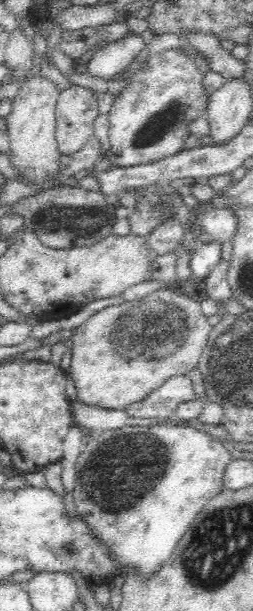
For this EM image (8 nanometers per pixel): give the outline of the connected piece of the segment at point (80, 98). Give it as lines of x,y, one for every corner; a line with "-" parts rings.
77,85
60,92
56,108
56,141
59,155
77,153
93,136
92,123
98,115
94,92

